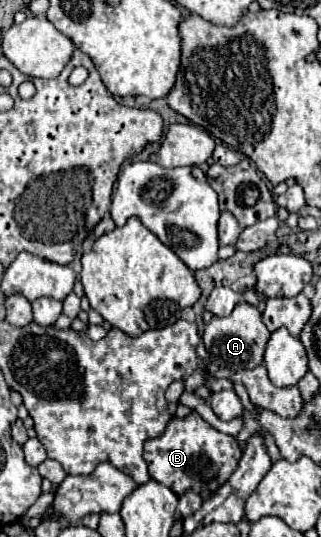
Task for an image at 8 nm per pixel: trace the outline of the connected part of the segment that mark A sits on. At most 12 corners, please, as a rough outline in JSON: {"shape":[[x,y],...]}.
{"shape":[[240,302],[212,316],[202,342],[218,368],[262,364],[268,328]]}

